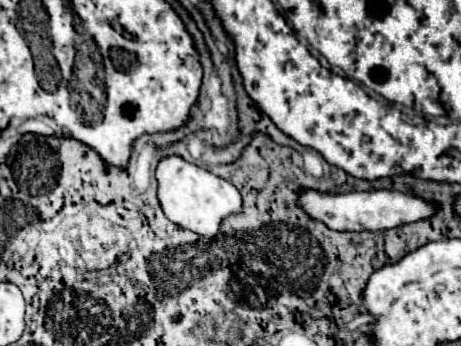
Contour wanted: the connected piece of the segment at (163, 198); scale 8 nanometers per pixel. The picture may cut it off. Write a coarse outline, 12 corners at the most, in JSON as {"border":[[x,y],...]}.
{"border":[[179,155],[159,159],[167,219],[213,239],[241,211],[235,185]]}

